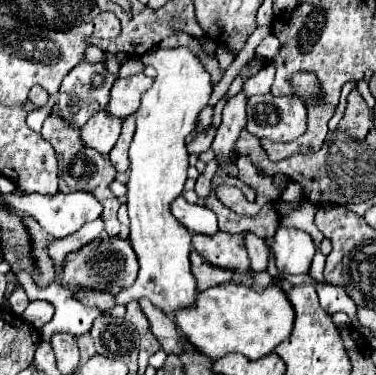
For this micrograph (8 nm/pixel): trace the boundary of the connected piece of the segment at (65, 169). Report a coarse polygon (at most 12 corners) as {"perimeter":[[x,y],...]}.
{"perimeter":[[48,114],[42,136],[58,158],[62,192],[92,192],[116,236],[114,166],[82,144],[80,128]]}

